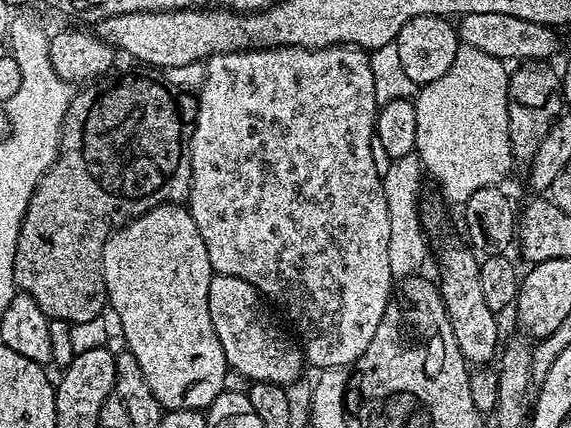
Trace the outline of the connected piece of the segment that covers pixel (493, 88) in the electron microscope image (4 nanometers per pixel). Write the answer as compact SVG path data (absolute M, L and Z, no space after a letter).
M461 45L455 54L454 62L445 76L421 87L415 97L417 117L416 152L393 159L385 167L382 184L386 196L386 206L390 217L390 243L387 255L390 257L390 270L393 279L403 280L413 277L424 262L426 256L427 235L420 223L420 182L422 180L422 164L441 183L440 186L447 201L463 204L478 188L501 185L511 166L514 166L512 145L509 140L509 110L508 110L508 70L505 63L489 53L476 48Z

